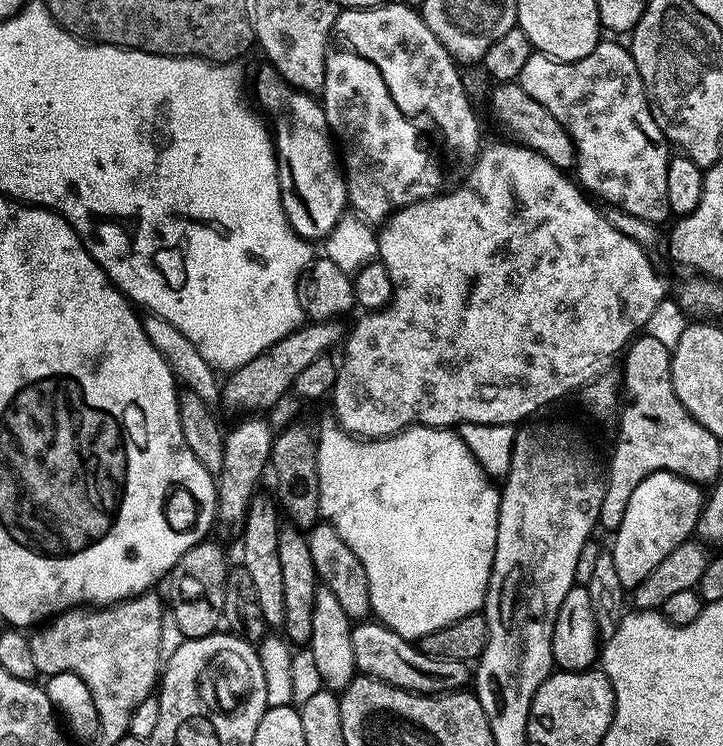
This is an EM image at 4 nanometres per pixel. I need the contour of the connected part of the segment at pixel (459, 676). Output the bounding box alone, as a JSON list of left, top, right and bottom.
[352,622,470,696]

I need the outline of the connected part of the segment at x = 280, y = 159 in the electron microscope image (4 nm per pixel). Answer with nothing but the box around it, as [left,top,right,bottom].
[256,66,349,242]

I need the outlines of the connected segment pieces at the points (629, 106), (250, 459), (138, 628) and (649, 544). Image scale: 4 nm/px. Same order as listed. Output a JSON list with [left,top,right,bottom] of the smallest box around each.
[[518,38,670,222],[216,414,274,534],[28,590,166,730],[610,471,706,590]]

